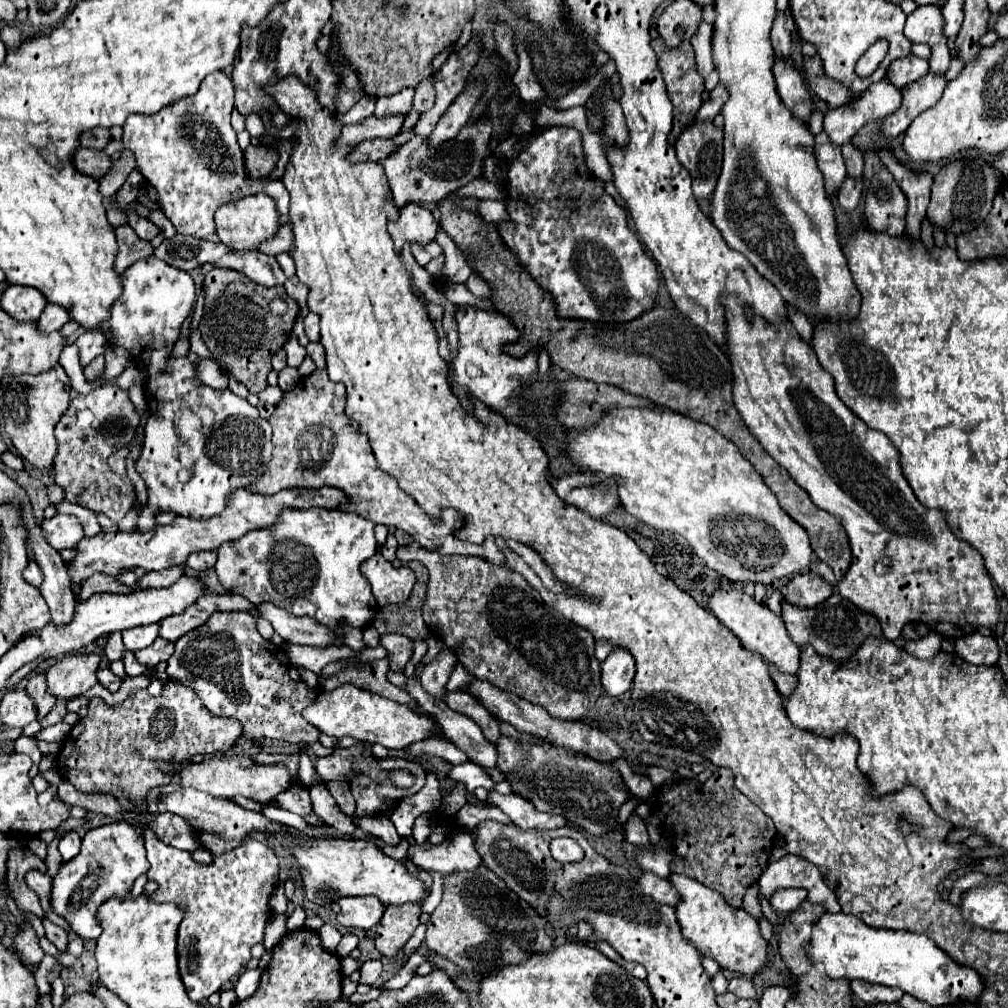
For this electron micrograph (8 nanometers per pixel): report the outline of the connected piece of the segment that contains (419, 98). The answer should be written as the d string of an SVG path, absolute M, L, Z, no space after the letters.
M425 79L417 85L415 89L415 101L413 109L431 109L435 103L435 89L433 89L433 79Z

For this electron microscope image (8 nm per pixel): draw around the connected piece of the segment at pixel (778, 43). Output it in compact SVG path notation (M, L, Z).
M777 13L775 21L773 21L773 29L771 29L771 45L777 53L777 57L781 59L789 59L791 57L791 35L785 27L785 13Z

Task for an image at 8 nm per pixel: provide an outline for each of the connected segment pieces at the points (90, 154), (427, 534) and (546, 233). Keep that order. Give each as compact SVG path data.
M79 149L75 155L75 167L93 177L93 179L101 179L103 175L107 175L113 167L113 159L105 153L105 151L97 151L97 149Z
M317 369L313 375L309 375L305 381L301 381L295 389L287 391L283 395L283 399L277 403L275 413L269 419L269 425L273 427L273 457L271 457L265 473L261 477L257 477L257 481L253 481L253 485L249 485L249 489L253 493L273 495L281 489L291 489L291 487L299 487L299 489L319 489L323 485L337 487L349 497L349 501L351 501L351 503L347 503L349 509L355 509L355 513L359 513L361 517L365 517L373 523L381 523L385 527L395 527L395 529L407 531L429 551L439 551L439 553L449 553L449 555L453 555L453 553L455 555L475 555L475 557L483 557L485 561L491 561L493 565L507 563L503 549L497 545L495 537L489 537L489 545L473 545L469 541L461 541L455 537L455 533L463 527L463 517L459 515L459 511L445 509L445 511L441 511L439 521L433 521L417 505L417 501L413 501L413 497L407 495L397 485L395 477L391 477L389 473L385 473L377 467L377 461L373 457L367 437L363 433L359 433L357 429L353 429L355 425L347 425L347 423L349 423L349 419L345 417L345 387L341 383L333 383L327 377L325 369L323 371Z
M551 127L529 135L515 161L507 163L505 205L509 221L499 221L497 231L505 245L525 265L533 281L551 293L561 319L581 321L635 321L641 313L653 309L659 293L659 275L653 259L645 255L643 245L631 233L625 211L605 193L603 181L587 171L581 133L575 127Z

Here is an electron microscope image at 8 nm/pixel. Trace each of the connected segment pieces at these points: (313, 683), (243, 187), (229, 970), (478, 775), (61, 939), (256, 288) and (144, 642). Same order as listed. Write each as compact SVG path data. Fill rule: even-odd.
M291 665L293 669L299 671L301 679L307 683L310 688L316 689L319 685L318 676L314 672L301 667L301 665Z
M211 73L191 97L185 97L155 115L129 115L123 125L123 143L135 153L137 169L151 183L175 231L191 237L215 233L213 215L219 205L257 191L271 195L281 226L289 221L289 193L281 179L251 179L243 165L243 151L229 123L233 111L233 83L223 73ZM217 117L217 123L213 121Z
M133 805L133 813L137 813L141 819L141 825L145 825L145 849L147 849L147 859L151 863L147 877L157 881L157 885L159 885L159 889L151 897L159 903L173 901L175 905L181 905L181 909L185 909L185 919L179 927L179 941L177 941L179 971L181 971L181 979L185 983L187 995L193 1001L201 1003L209 995L217 993L221 989L221 985L225 981L229 981L231 975L237 973L245 961L251 959L251 953L249 953L251 945L263 941L263 931L271 917L269 895L271 895L275 883L279 881L277 879L279 861L267 845L247 837L245 843L241 847L237 847L235 851L213 857L213 865L199 865L191 859L191 853L179 851L175 847L161 843L161 839L149 829L149 813L143 805Z
M463 763L463 765L457 765L457 767L453 767L453 769L449 771L447 777L441 779L441 783L445 783L445 785L449 785L451 781L461 781L461 783L465 783L465 787L471 791L471 797L469 798L468 803L472 805L484 804L474 793L477 787L483 787L483 789L491 791L491 787L495 785L495 783L491 781L491 777L489 777L481 767L477 767L475 763Z
M43 919L43 927L45 927L45 937L59 949L59 953L65 953L67 943L69 943L69 935L65 929L49 923L47 919Z
M215 267L205 275L205 315L199 323L199 331L207 349L215 353L219 361L225 361L231 375L269 375L271 357L289 339L299 311L297 301L293 301L283 287L253 285L253 289L249 289L251 285L245 275L231 269ZM273 299L283 299L289 311L285 315L273 315L269 309Z
M145 625L145 627L137 627L137 629L127 629L127 631L123 631L123 643L125 643L127 651L137 651L137 649L151 645L157 635L159 635L159 625Z

